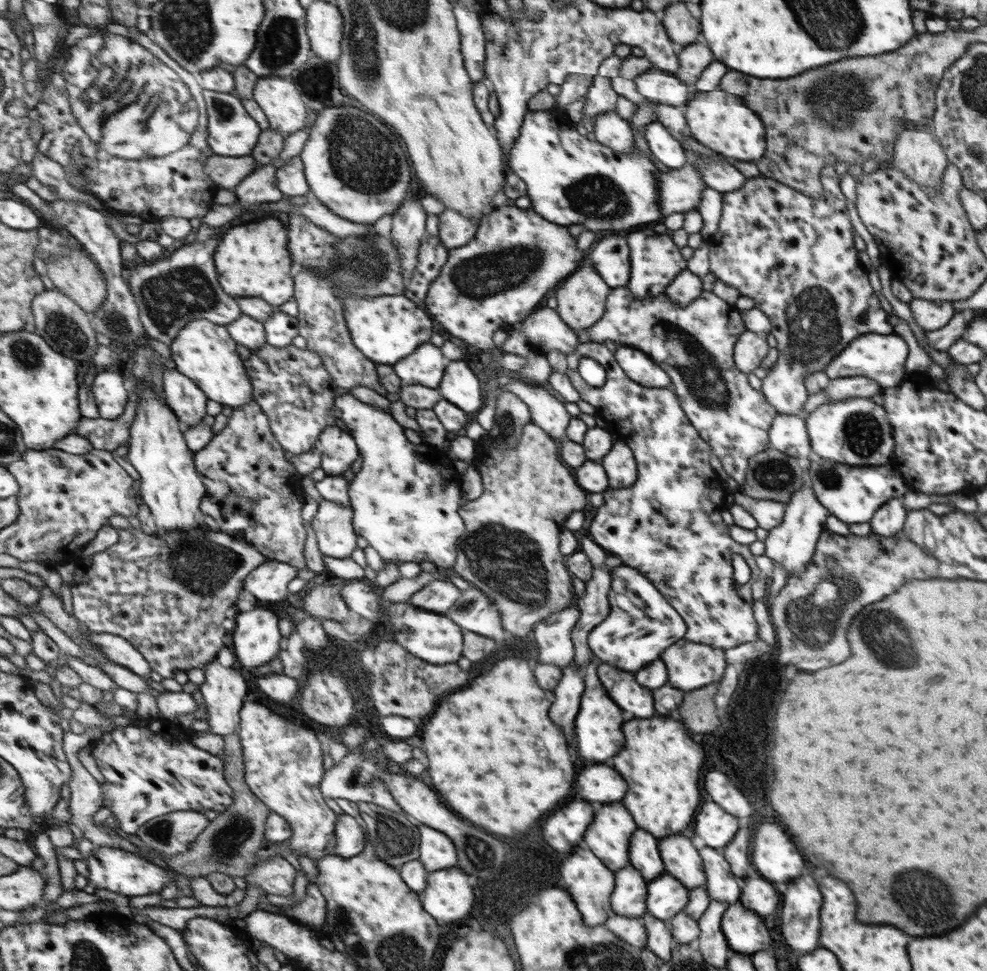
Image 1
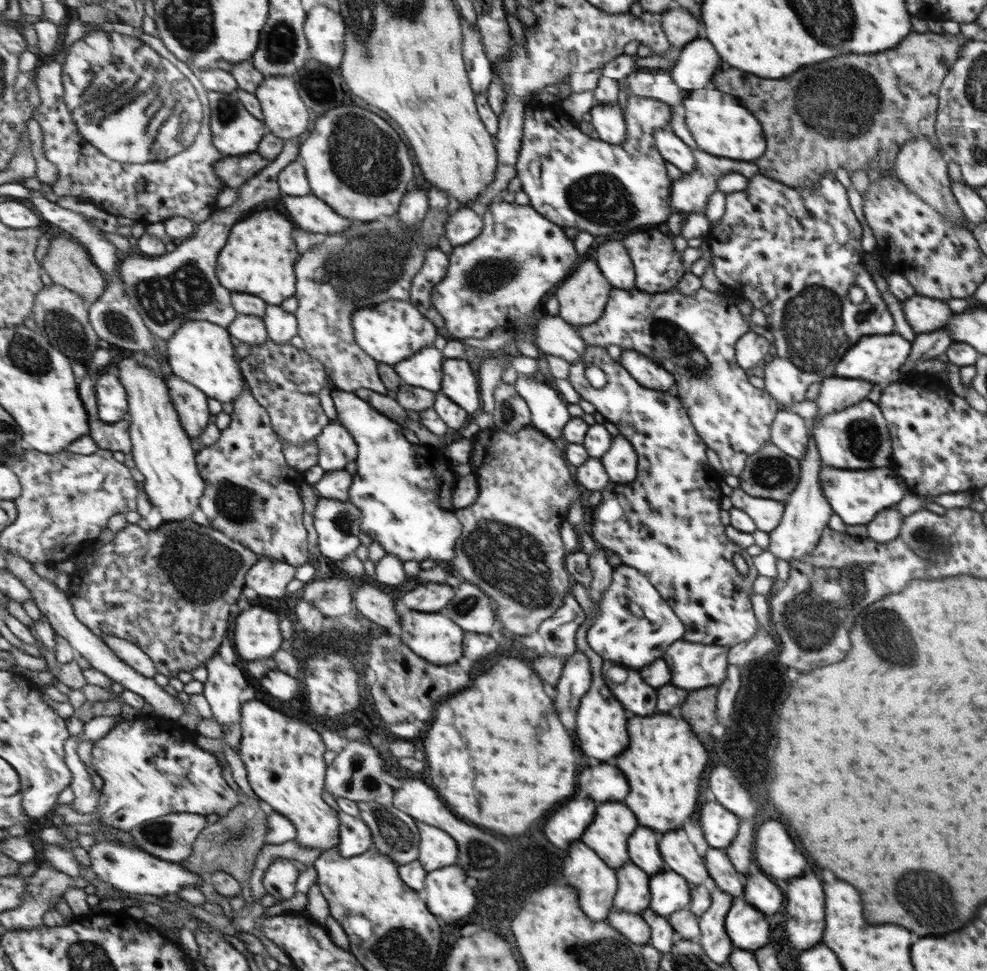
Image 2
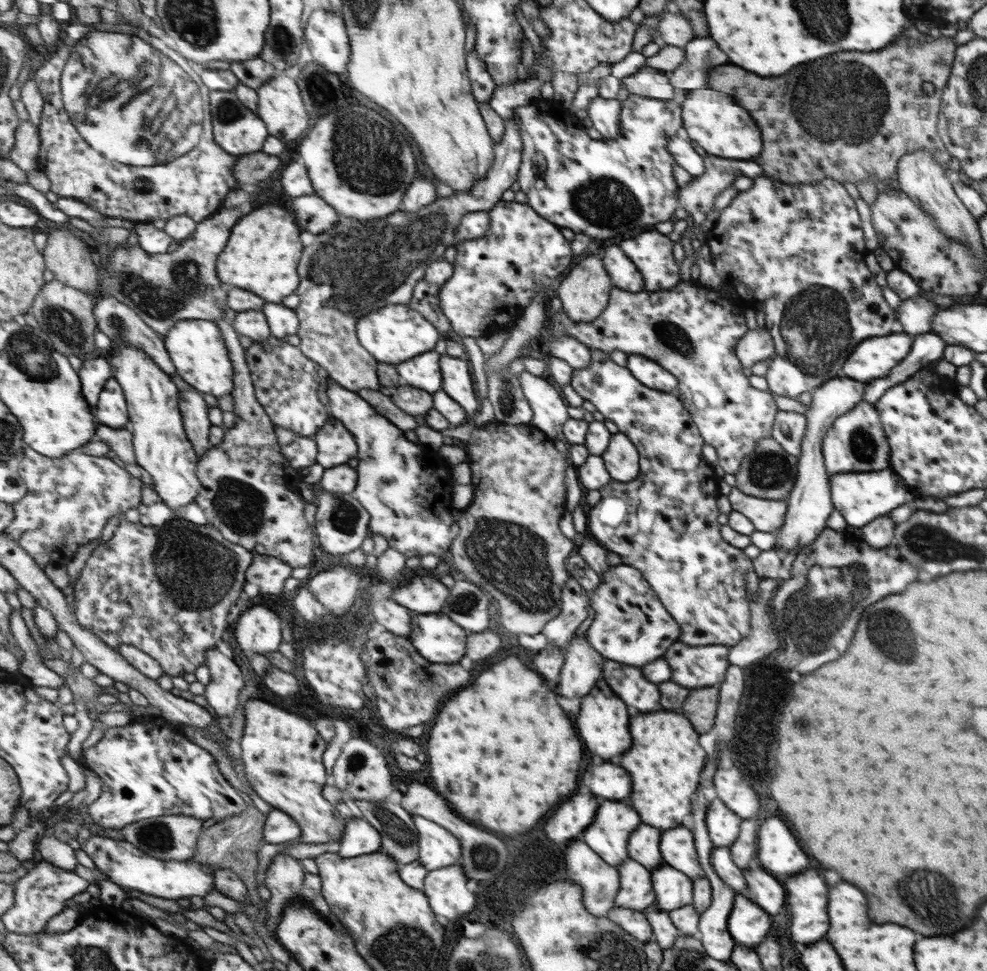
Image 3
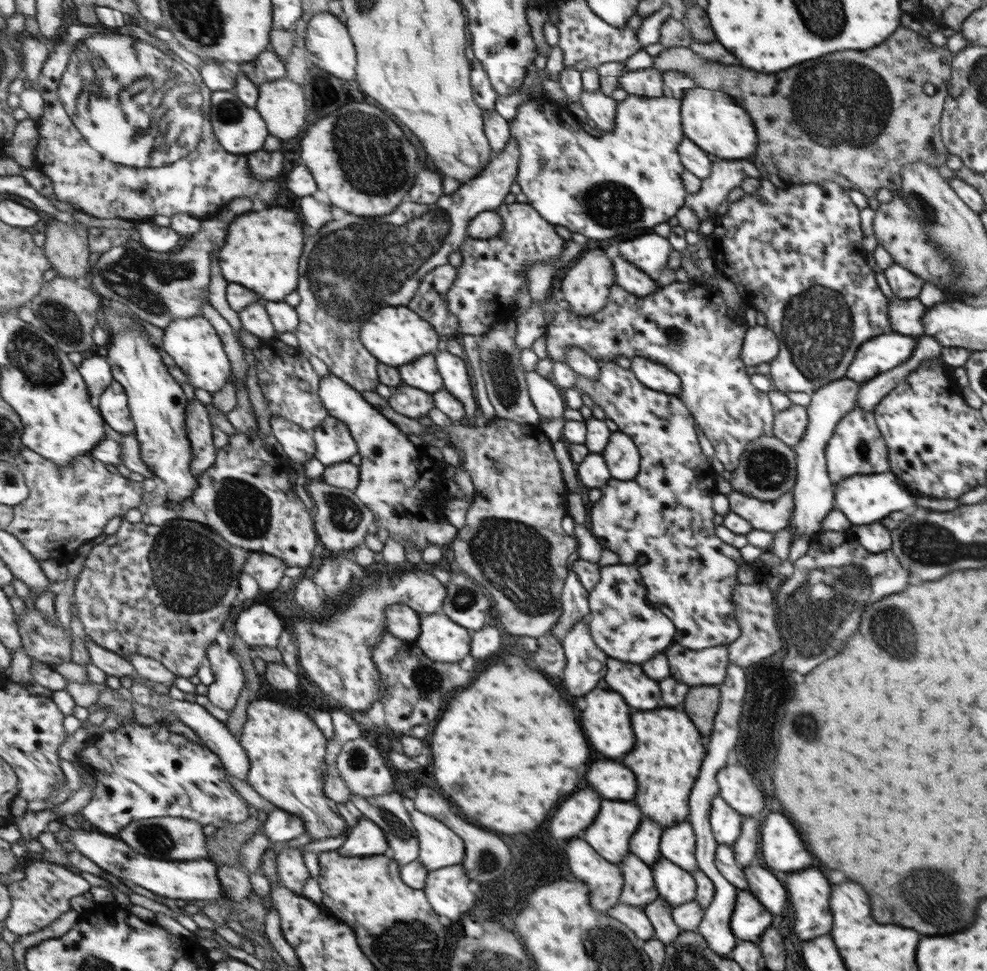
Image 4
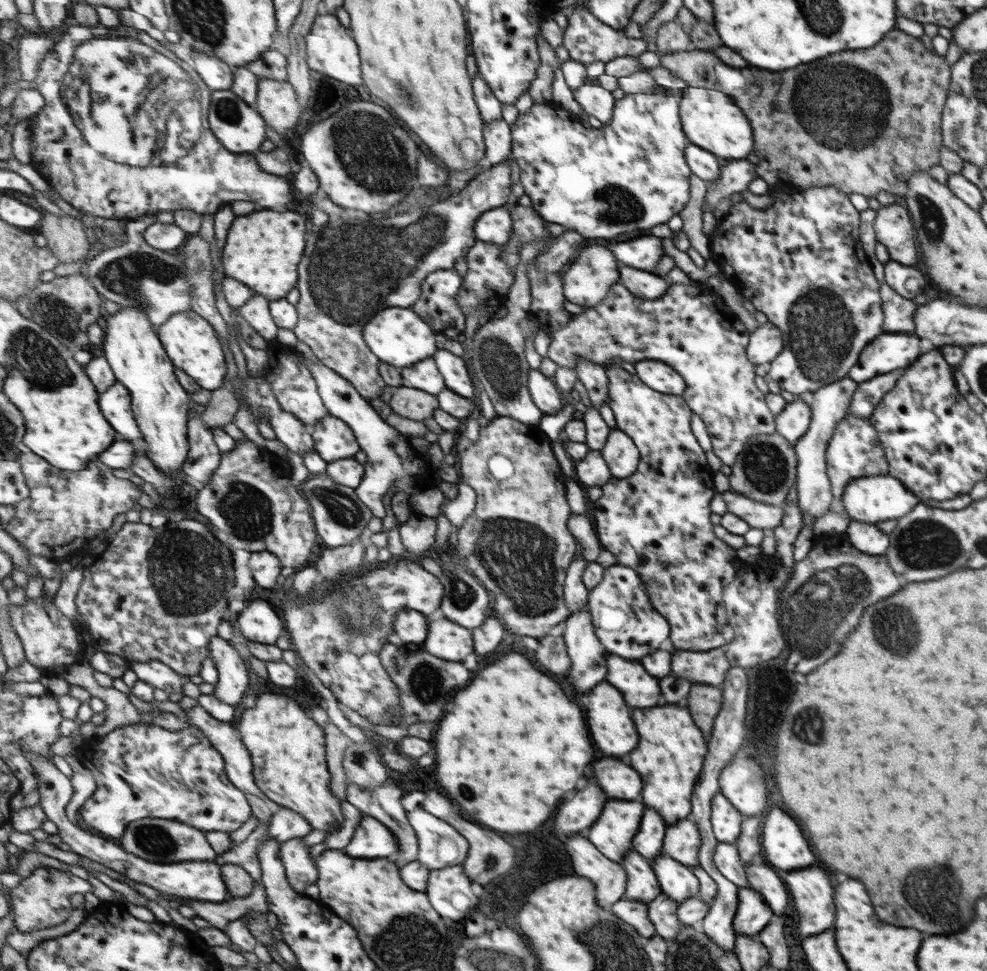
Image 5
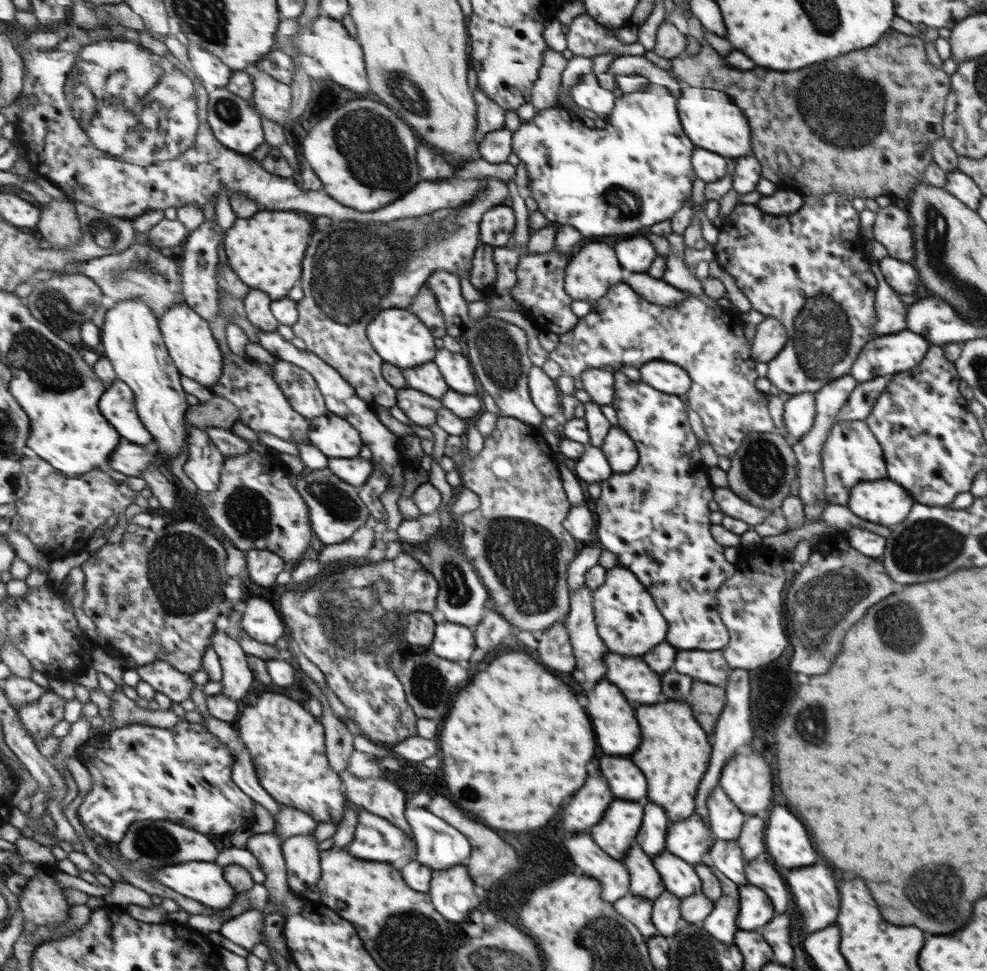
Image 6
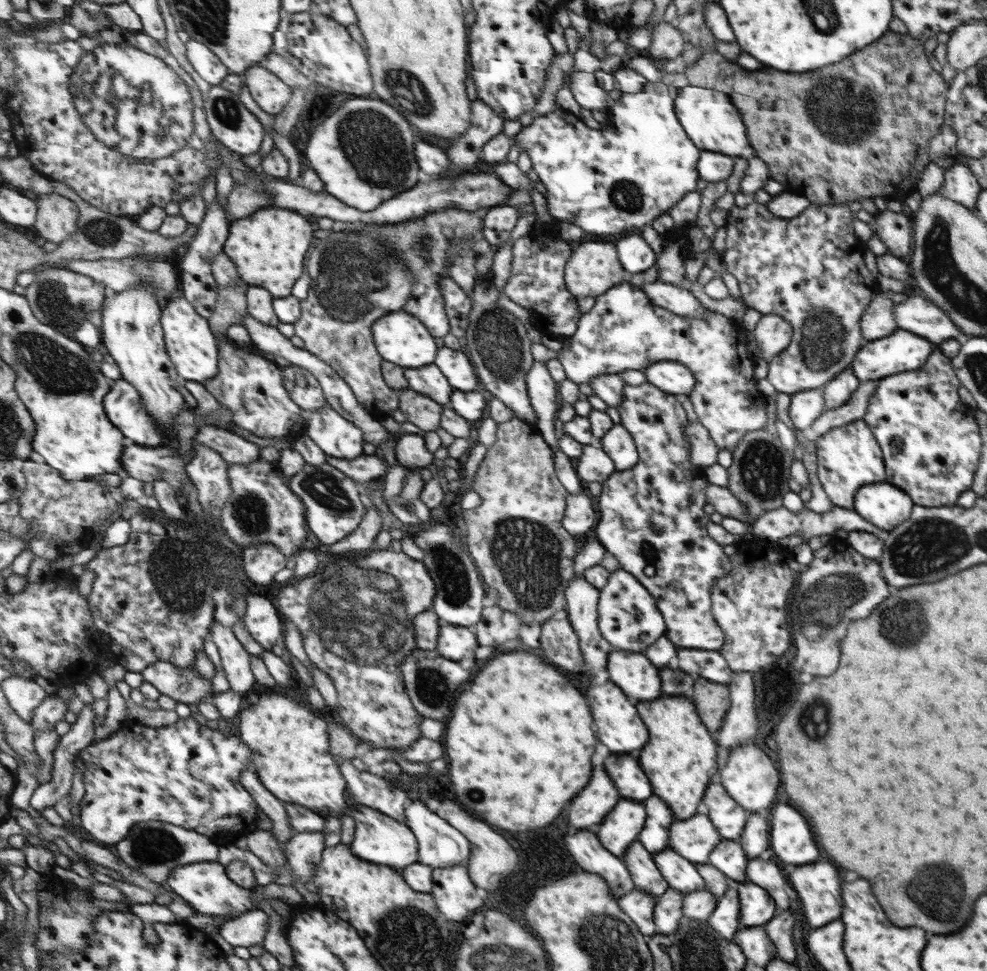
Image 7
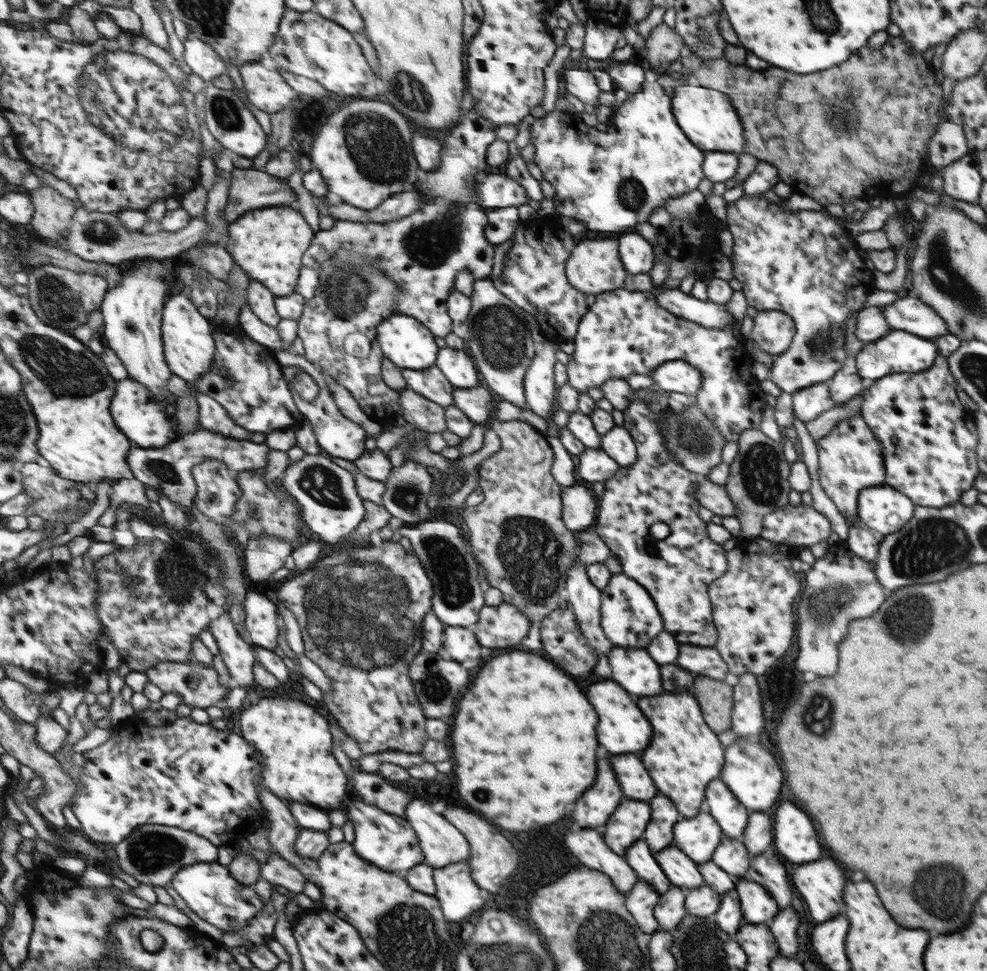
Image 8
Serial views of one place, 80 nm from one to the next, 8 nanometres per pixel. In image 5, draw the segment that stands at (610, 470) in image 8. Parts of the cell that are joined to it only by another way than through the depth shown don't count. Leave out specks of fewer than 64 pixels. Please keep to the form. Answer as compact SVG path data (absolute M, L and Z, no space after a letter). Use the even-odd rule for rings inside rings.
M588 450L587 454L574 463L576 481L582 487L601 487L612 478L606 462L598 451Z

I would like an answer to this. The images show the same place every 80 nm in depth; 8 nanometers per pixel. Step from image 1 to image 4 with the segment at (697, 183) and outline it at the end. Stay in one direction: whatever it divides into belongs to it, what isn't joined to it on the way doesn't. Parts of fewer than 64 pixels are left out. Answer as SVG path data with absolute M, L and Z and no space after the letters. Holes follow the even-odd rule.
M713 160L711 172L701 179L699 190L686 193L685 208L689 208L700 224L715 214L717 206L726 200L727 193L737 188L744 178L760 178L758 164L750 160Z

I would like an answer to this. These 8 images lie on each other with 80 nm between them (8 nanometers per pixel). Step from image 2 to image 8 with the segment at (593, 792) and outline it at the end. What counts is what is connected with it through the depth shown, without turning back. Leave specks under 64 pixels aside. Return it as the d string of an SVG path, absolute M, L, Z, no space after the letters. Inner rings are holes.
M635 754L613 756L613 768L617 768L617 776L621 776L621 788L625 788L627 798L647 802L657 794L651 778Z

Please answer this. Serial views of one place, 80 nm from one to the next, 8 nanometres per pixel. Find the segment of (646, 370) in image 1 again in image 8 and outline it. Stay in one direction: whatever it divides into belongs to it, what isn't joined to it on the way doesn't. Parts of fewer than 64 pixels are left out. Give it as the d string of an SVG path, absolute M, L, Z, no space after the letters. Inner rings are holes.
M684 360L661 363L649 376L659 391L681 392L692 398L702 386L701 372Z

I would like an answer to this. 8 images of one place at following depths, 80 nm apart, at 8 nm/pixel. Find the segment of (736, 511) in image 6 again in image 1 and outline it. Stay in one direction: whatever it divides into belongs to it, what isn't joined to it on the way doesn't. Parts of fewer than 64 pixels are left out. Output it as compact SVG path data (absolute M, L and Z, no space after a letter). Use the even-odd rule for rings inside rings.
M739 489L732 493L732 498L735 504L742 506L756 520L756 526L763 530L771 530L781 522L785 505L782 502L757 500Z

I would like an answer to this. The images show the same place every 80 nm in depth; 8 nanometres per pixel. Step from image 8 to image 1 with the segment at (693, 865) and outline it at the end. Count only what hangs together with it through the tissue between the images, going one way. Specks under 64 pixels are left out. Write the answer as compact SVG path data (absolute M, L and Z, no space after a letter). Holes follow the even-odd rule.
M669 873L646 882L645 910L653 918L668 922L688 905L688 890Z

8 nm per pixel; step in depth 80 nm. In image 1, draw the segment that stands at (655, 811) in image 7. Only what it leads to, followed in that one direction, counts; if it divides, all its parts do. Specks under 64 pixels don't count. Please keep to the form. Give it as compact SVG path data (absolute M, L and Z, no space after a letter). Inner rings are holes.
M643 830L637 832L637 836L633 836L633 844L629 844L628 857L631 866L646 882L666 872L664 861L660 859L659 840Z

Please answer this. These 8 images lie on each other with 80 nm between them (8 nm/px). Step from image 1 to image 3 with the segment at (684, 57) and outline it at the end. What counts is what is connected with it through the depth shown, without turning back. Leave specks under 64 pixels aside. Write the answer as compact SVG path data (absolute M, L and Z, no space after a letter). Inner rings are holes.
M694 37L682 48L685 60L667 73L674 97L683 100L686 92L706 87L707 72L727 62L727 56L707 37Z

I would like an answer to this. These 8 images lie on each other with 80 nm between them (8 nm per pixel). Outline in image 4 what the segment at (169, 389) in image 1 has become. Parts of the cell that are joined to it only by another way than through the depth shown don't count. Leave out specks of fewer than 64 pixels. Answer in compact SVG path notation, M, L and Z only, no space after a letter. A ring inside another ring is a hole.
M199 400L189 401L188 408L185 409L187 416L188 438L192 442L193 475L199 478L205 471L209 471L217 460L217 448L213 440L214 424L211 423L209 412L205 404Z

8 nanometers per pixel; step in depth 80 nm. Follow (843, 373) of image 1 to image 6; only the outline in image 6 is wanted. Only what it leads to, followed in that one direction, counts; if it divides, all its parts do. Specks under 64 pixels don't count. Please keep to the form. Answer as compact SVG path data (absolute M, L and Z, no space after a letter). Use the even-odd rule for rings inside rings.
M909 329L891 336L869 339L865 350L856 356L848 374L858 383L873 380L877 376L895 375L909 371L922 362L927 352L927 342Z

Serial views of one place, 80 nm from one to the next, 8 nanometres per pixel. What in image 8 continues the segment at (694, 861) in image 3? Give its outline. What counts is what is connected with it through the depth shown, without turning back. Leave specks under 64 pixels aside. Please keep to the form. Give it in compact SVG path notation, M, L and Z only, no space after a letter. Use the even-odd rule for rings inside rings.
M702 808L699 814L674 824L673 836L673 844L700 864L711 860L723 832L713 816Z

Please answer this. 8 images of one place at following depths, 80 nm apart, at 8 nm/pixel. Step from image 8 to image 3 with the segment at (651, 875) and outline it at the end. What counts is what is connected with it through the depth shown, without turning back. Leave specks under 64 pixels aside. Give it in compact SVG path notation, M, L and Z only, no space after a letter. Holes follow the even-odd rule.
M625 859L616 867L619 891L614 903L617 908L642 912L655 901L651 888L650 872L633 859Z

